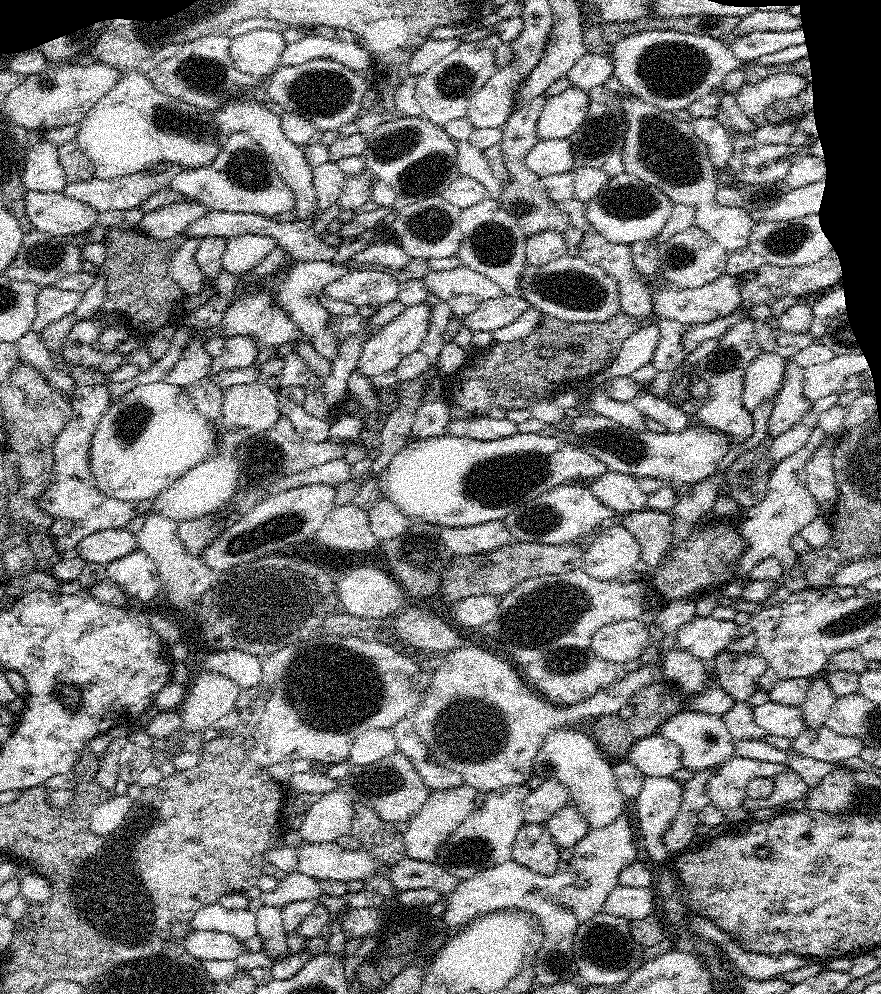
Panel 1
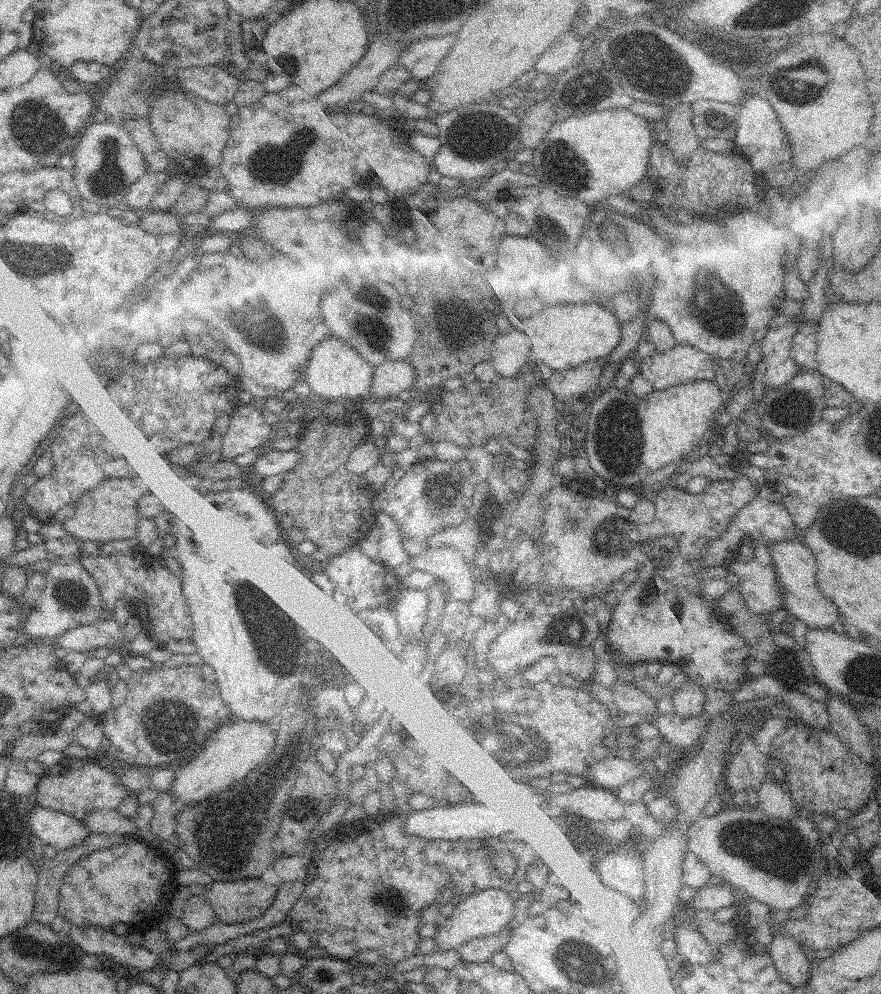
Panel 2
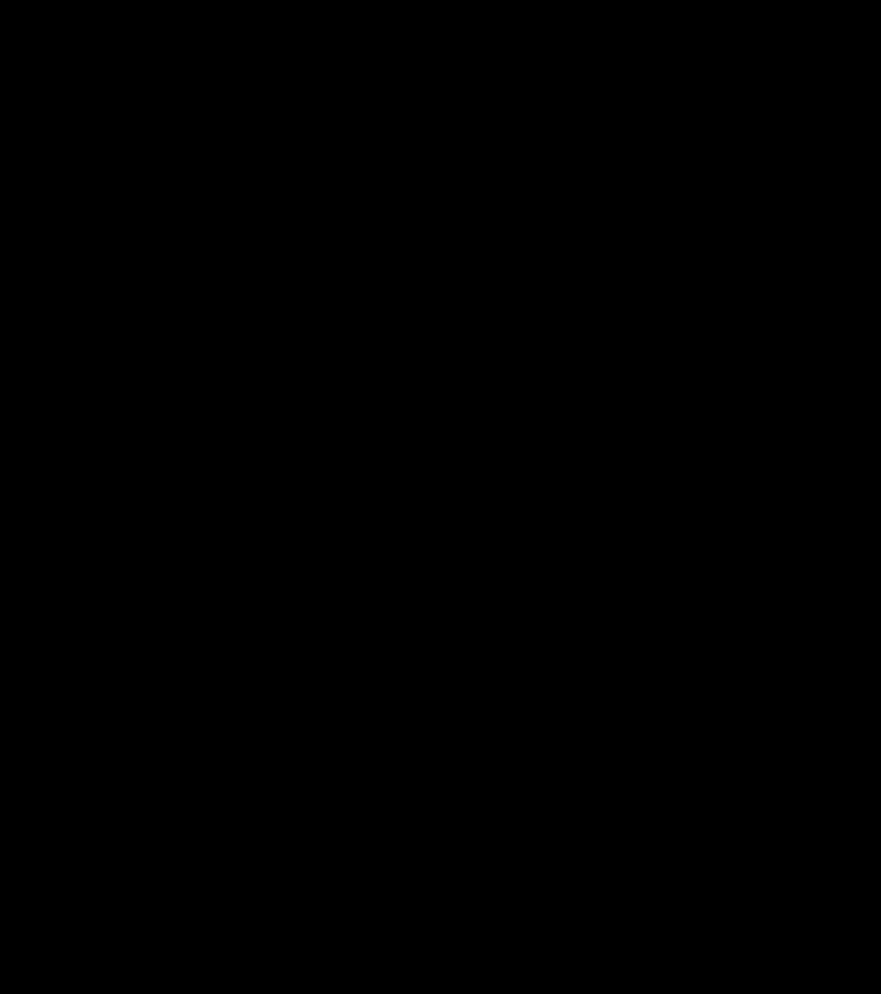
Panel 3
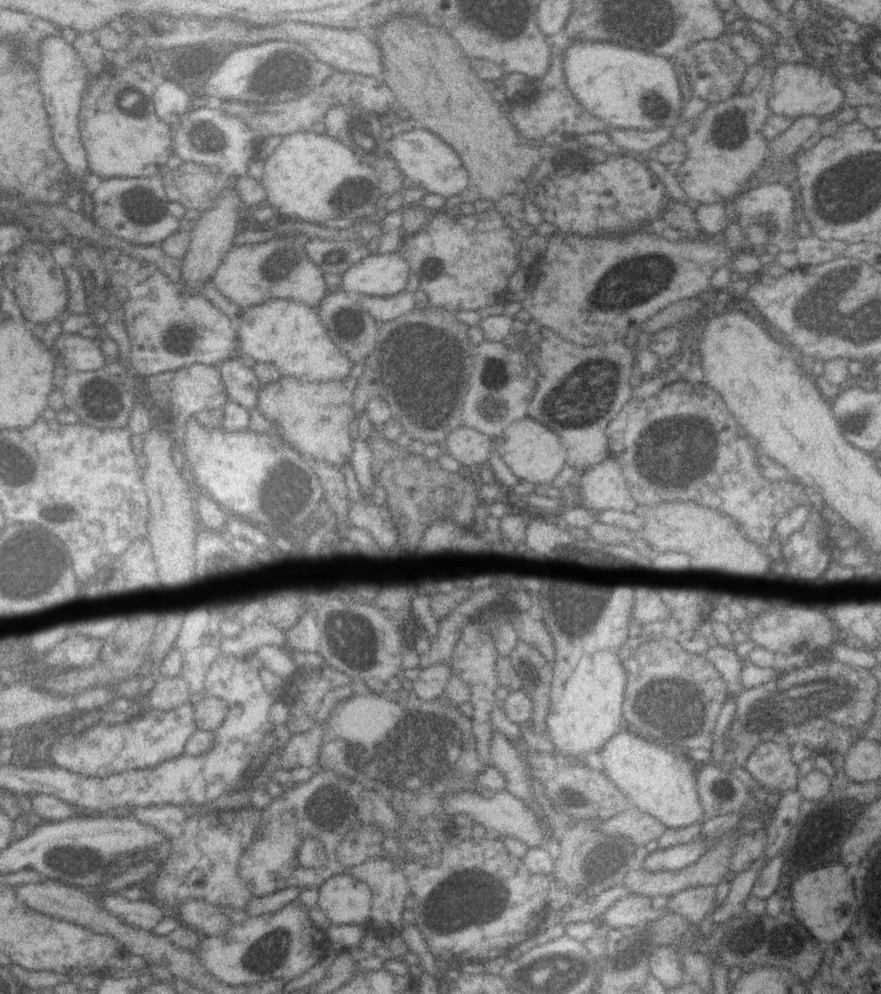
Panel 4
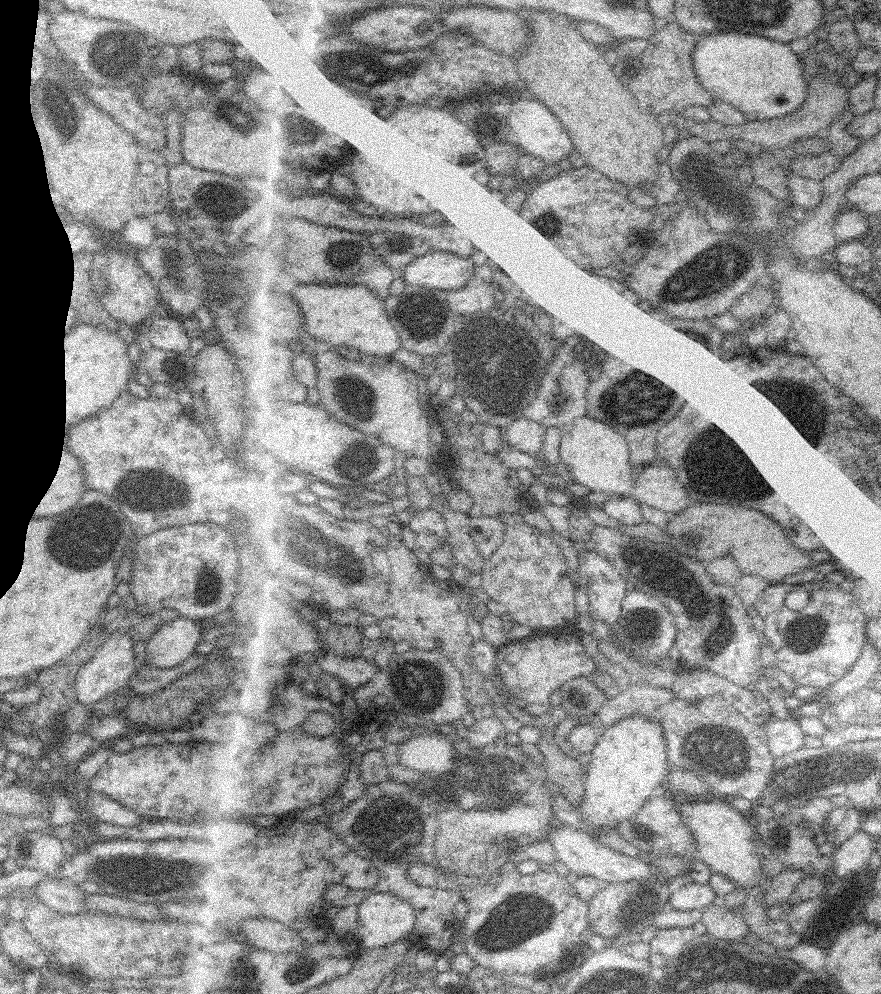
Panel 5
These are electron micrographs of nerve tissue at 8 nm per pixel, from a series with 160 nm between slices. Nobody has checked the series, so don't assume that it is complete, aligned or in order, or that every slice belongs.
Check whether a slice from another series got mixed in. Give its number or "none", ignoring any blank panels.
1

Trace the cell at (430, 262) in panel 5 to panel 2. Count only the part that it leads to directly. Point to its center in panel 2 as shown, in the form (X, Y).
(514, 256)

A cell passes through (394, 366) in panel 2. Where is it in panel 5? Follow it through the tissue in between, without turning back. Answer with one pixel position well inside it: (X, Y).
(524, 435)

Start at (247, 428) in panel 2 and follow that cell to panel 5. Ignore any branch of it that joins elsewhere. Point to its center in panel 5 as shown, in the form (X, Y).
(656, 488)

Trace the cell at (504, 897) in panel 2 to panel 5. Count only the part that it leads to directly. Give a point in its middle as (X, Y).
(384, 919)

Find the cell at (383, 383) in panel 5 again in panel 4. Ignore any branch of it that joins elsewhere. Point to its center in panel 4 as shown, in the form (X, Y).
(318, 419)

